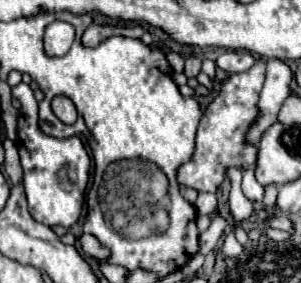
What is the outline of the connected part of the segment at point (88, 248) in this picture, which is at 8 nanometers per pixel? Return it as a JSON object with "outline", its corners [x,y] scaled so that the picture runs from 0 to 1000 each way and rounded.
{"outline":[[[276,827],[276,834],[269,834],[269,862],[276,862],[276,890],[282,890],[282,898],[309,905],[309,912],[329,919],[336,933],[355,933],[369,890],[362,890],[362,876],[349,876],[316,834],[302,834],[302,827]]]}

